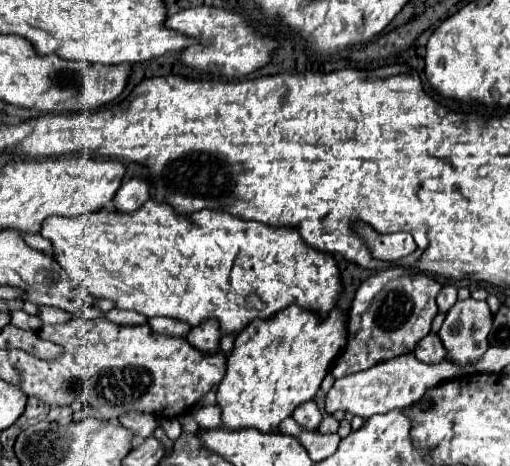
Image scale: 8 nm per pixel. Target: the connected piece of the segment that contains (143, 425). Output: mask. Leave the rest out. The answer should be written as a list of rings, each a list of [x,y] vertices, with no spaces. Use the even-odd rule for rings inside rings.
[[[131,413],[131,415],[119,415],[119,421],[121,425],[125,425],[127,429],[135,431],[135,435],[141,435],[141,437],[153,435],[153,431],[159,427],[159,421],[155,419],[155,415]]]

